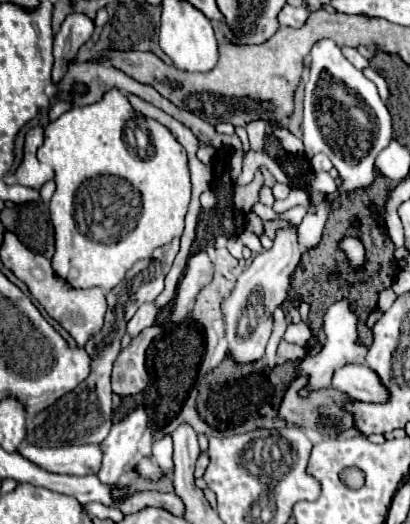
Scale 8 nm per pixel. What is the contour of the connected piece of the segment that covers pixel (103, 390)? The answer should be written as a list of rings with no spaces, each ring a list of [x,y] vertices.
[[[174,239],[168,247],[160,247],[152,253],[150,259],[144,259],[136,263],[128,275],[122,279],[118,287],[114,287],[106,299],[108,299],[108,311],[104,319],[102,331],[88,341],[86,351],[90,355],[90,375],[70,393],[62,395],[54,405],[46,407],[44,411],[36,413],[26,423],[26,441],[38,447],[62,447],[62,445],[84,445],[84,443],[102,443],[108,435],[108,429],[112,427],[112,387],[110,387],[110,373],[112,365],[120,353],[120,339],[126,335],[126,323],[134,317],[138,307],[146,301],[154,301],[164,291],[164,277],[172,267],[174,257],[178,255],[180,239]]]

